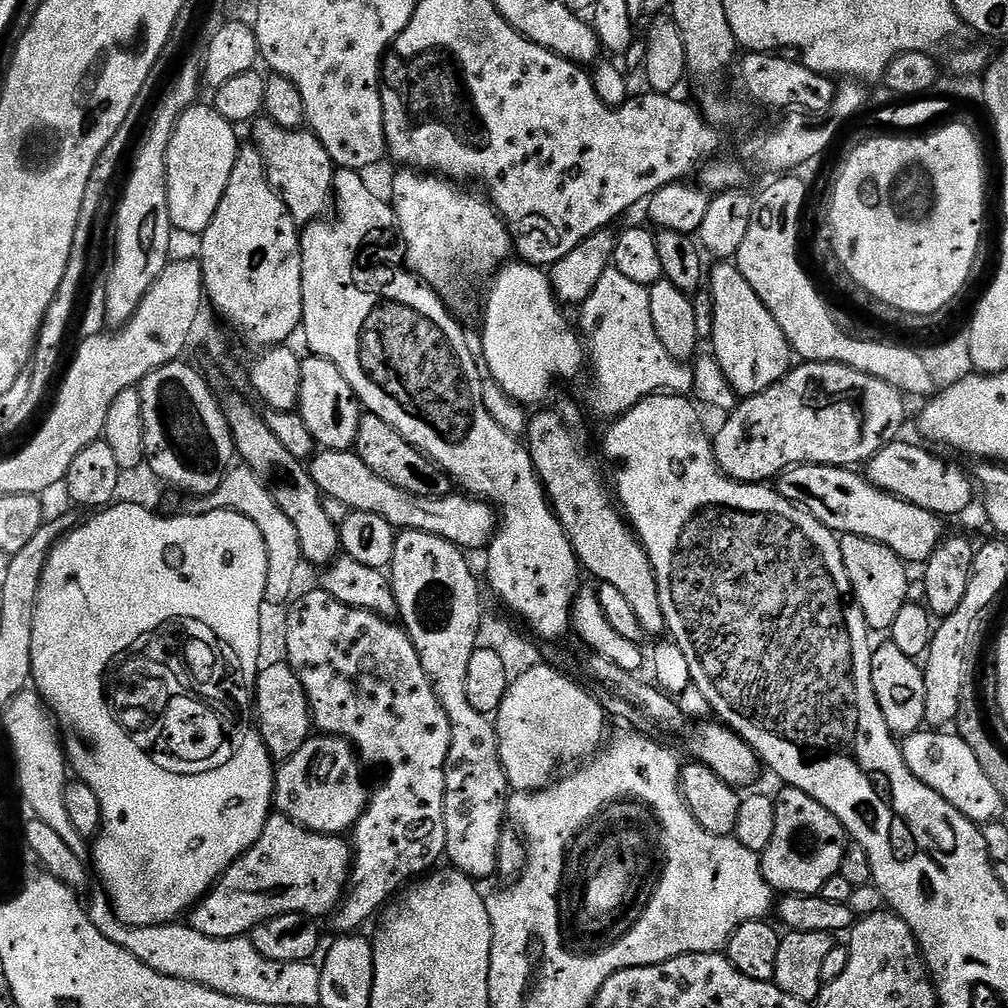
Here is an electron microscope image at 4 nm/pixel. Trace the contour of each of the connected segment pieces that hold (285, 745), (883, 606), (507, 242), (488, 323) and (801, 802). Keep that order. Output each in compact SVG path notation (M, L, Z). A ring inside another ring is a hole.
M285 661L265 665L256 678L256 690L254 693L254 704L256 700L256 728L260 736L263 738L264 744L267 746L268 755L272 757L275 763L281 764L289 760L298 752L302 745L308 740L312 734L313 722L311 708L306 698L305 688L302 686L301 680L291 668L291 665Z
M841 535L839 541L846 574L850 578L852 593L856 595L856 605L862 610L864 621L873 633L887 633L894 626L894 618L898 618L898 610L902 610L902 606L910 600L909 569L905 561L894 554L894 550L861 536Z
M401 167L399 171L400 173L392 180L390 203L396 212L398 236L402 241L407 267L425 284L429 284L457 317L465 318L464 316L472 316L475 312L477 315L478 296L476 300L475 280L479 276L491 277L514 252L512 235L506 222L487 195L479 191L467 192L464 189L467 187L459 183L415 168Z
M508 262L491 277L488 297L482 300L484 329L480 332L480 344L484 347L482 364L487 375L509 398L521 406L543 405L552 392L556 380L572 380L586 368L586 349L577 329L564 317L565 309L552 291L552 277L543 267L523 262Z
M784 786L781 789L774 796L774 835L770 838L770 846L766 846L760 856L762 874L777 893L814 896L819 894L822 886L826 886L826 882L830 882L830 878L840 875L844 850L850 840L842 822L838 822L826 806L814 802L814 798L797 788Z

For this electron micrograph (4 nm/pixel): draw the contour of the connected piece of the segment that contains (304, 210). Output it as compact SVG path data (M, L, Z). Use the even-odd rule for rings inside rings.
M267 118L257 119L251 128L250 140L258 154L262 154L270 186L282 198L293 222L303 226L321 219L327 213L324 211L333 207L332 180L337 174L330 154L326 154L326 146L322 146L320 139L310 130L283 128Z

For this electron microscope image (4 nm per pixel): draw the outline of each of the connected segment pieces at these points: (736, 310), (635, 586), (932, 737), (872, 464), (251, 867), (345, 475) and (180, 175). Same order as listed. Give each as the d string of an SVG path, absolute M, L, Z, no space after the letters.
M720 262L715 266L717 268L710 272L710 293L714 308L711 355L716 358L723 374L726 374L737 397L756 396L770 385L777 384L790 371L788 359L793 359L794 353L788 347L786 334L782 334L782 326L774 322L762 298L750 290L750 282L742 278L735 263Z
M568 400L562 401L557 408L547 408L527 421L526 447L548 495L548 503L566 530L566 538L570 538L570 546L581 569L587 575L589 572L597 576L600 584L614 586L614 590L626 598L638 622L642 622L645 637L663 637L668 623L662 614L662 598L658 598L654 566L639 536L632 531L631 524L618 507L605 469L604 472L600 469L601 461L588 456L588 444L579 428L579 410Z
M921 730L903 737L900 753L904 756L906 766L930 790L942 794L954 810L958 810L977 826L999 821L1006 808L1006 801L998 794L994 782L986 778L986 770L982 770L982 762L974 758L974 750L966 746L961 736L952 730Z
M893 442L886 444L873 454L871 460L866 464L866 475L868 480L876 488L881 488L883 492L894 494L897 500L905 500L914 506L922 506L922 510L930 510L934 515L941 518L948 516L960 516L972 504L972 488L974 492L974 480L968 476L956 464L951 464L948 460L943 460L940 456L935 456L932 452L927 452L924 448L919 448L916 444L900 444Z
M273 814L268 817L258 842L242 853L222 873L212 889L204 895L204 899L191 909L190 926L210 938L229 940L239 936L247 937L262 922L282 914L301 912L303 916L313 918L331 917L346 895L353 863L354 848L349 841L347 844L339 835L324 836L321 832L310 832L300 824L295 824L289 816Z
M317 451L307 465L309 474L314 478L318 490L329 501L337 500L344 510L378 514L378 518L386 518L394 530L405 532L421 532L434 534L438 538L446 538L454 546L473 554L487 549L498 527L498 512L486 500L473 498L467 494L449 494L447 496L423 496L410 494L410 490L401 490L394 482L386 482L386 478L378 478L366 462L357 456L355 451L329 452Z
M204 102L193 104L180 115L166 154L170 222L177 233L189 232L196 238L210 226L242 147L236 132L229 120L222 118L215 107L207 108Z

